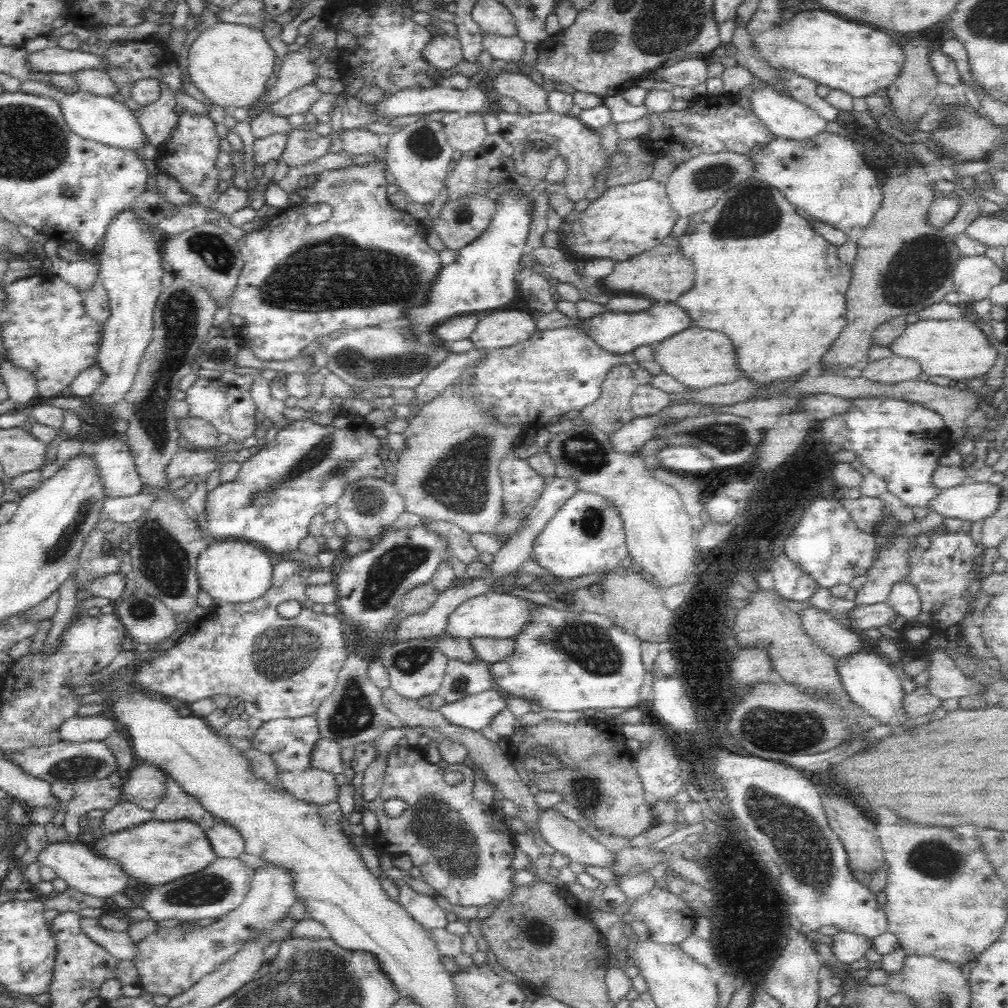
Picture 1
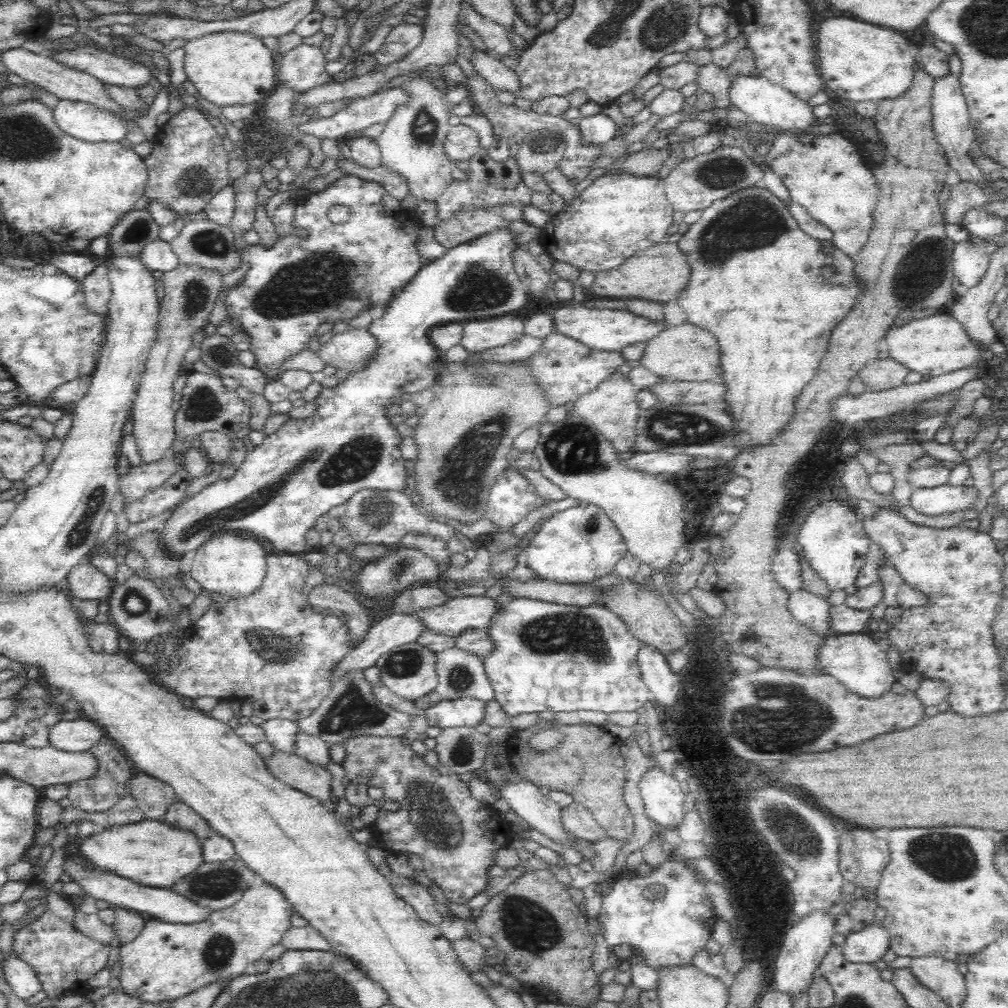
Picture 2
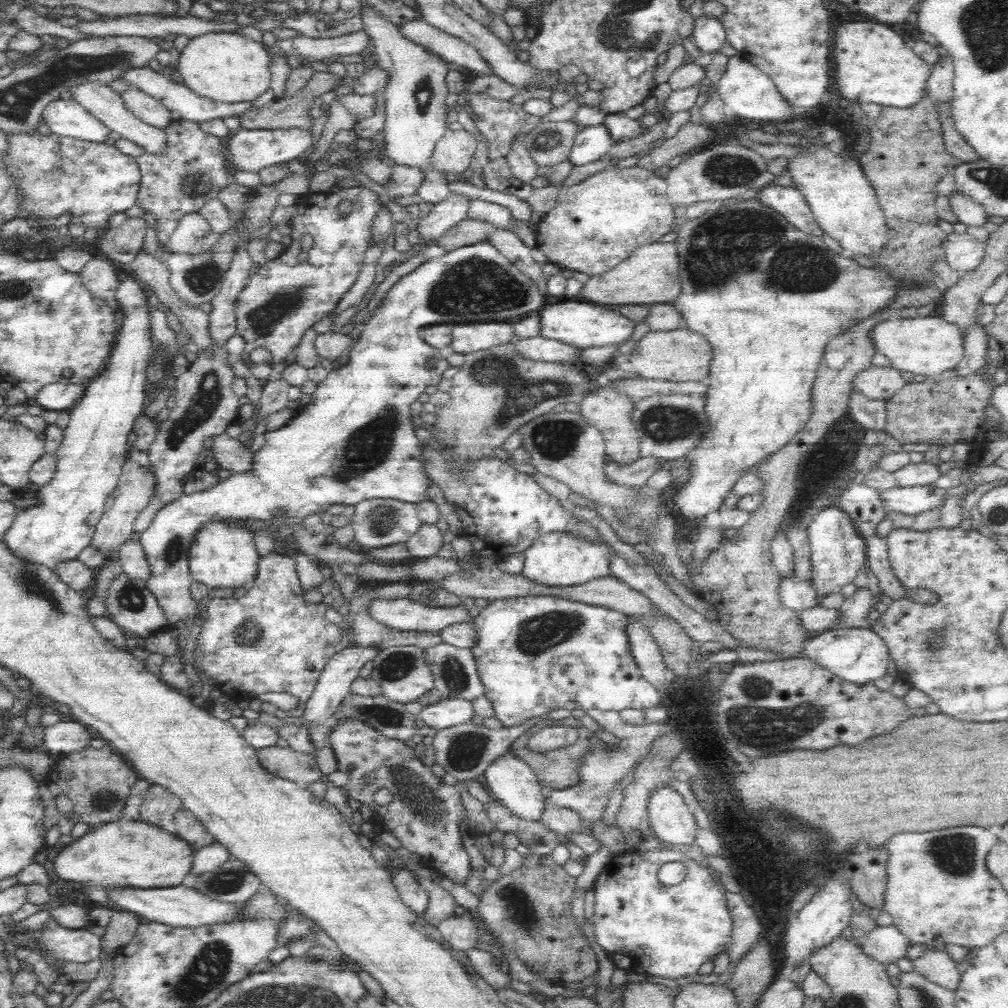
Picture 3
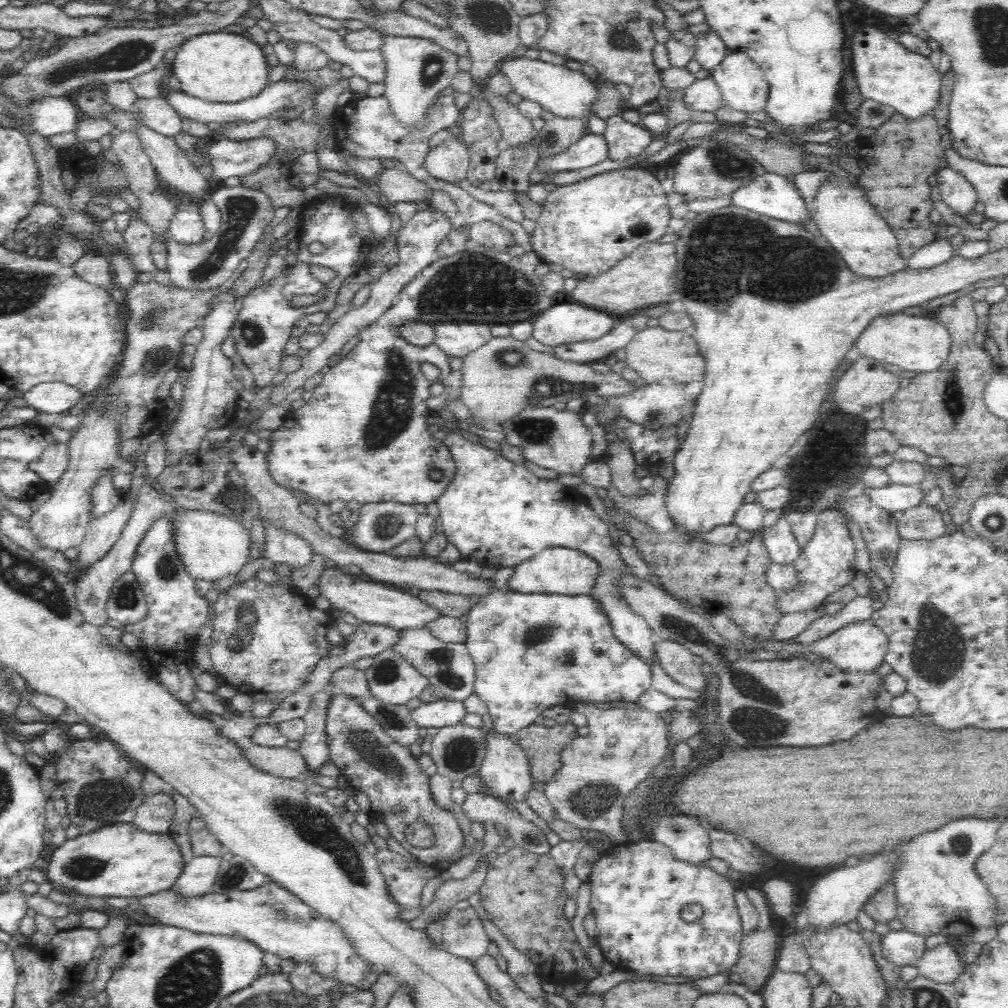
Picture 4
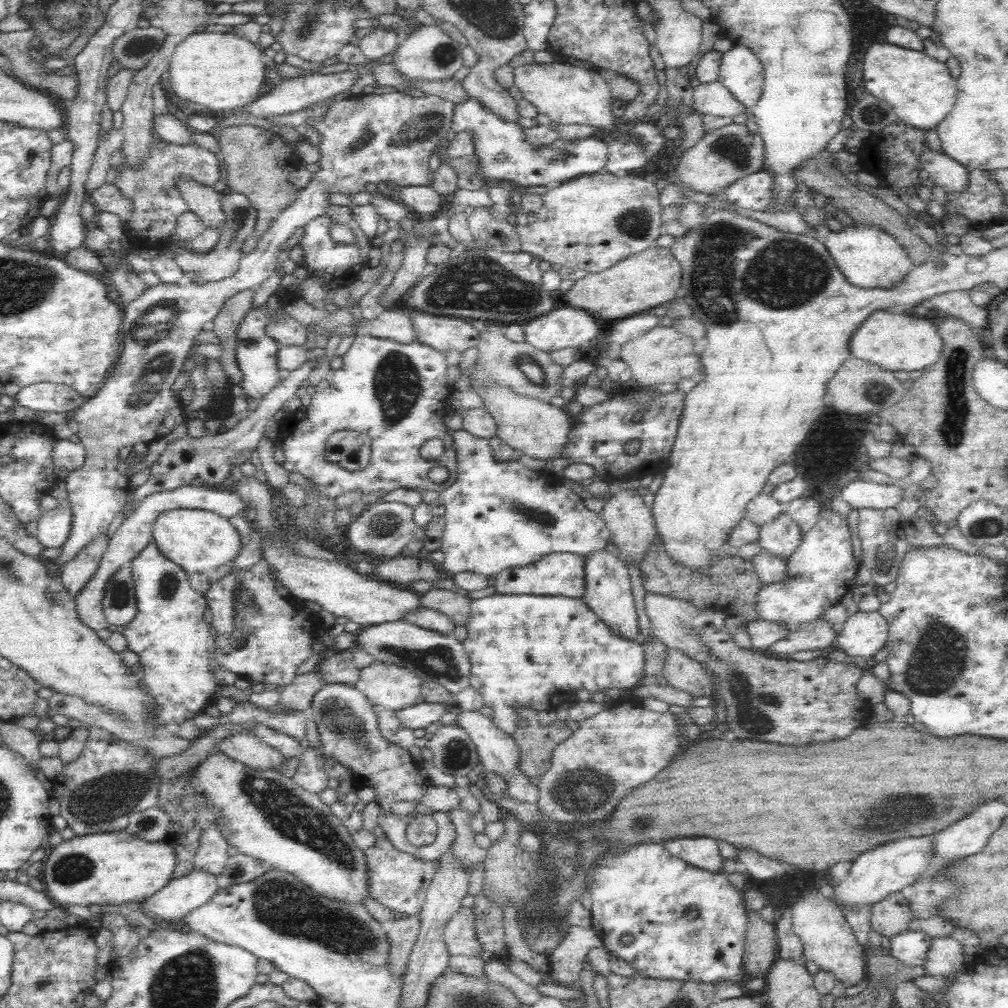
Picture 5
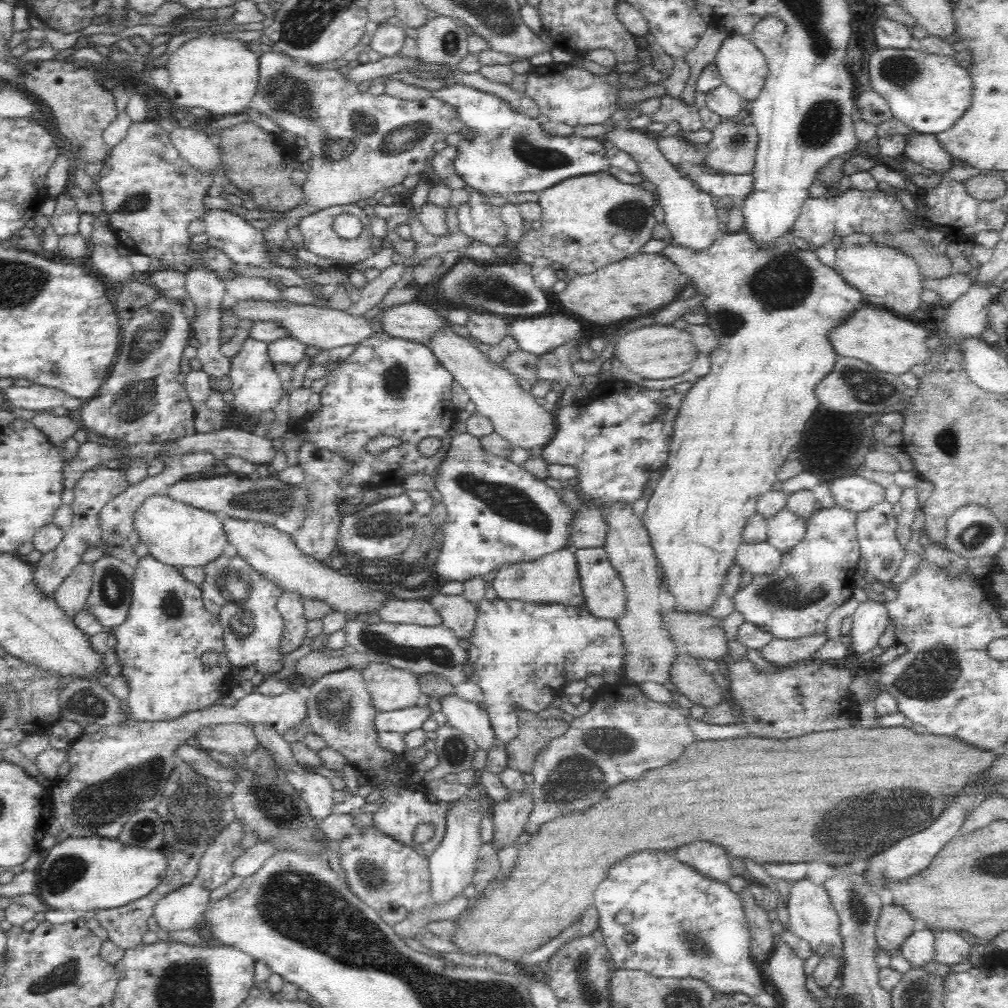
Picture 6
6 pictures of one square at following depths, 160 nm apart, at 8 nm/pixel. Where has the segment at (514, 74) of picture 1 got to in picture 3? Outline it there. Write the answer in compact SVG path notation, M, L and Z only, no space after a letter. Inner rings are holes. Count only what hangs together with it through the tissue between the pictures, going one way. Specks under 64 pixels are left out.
M423 18L407 22L400 29L408 40L431 50L447 62L464 66L478 76L494 75L492 67L473 46L430 26Z

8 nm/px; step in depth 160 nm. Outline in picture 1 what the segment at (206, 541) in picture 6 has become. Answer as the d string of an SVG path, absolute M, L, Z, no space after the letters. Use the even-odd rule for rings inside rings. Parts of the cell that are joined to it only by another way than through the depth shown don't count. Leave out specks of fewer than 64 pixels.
M218 540L198 557L197 573L201 589L207 592L216 604L242 604L262 598L273 583L275 556L246 541Z

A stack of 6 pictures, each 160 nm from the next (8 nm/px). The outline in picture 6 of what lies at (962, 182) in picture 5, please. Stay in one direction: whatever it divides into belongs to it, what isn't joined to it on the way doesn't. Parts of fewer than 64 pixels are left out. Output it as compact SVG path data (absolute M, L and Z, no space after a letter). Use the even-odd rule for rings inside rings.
M916 133L906 137L905 155L912 162L933 173L940 172L942 177L952 170L953 159L940 146L935 135Z

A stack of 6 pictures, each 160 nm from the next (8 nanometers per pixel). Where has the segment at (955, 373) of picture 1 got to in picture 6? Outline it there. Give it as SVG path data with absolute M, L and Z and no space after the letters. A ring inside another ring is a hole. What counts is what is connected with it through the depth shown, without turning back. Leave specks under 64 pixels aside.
M869 305L868 308L857 310L849 319L834 328L830 341L838 355L857 358L882 372L900 376L913 366L928 364L932 358L930 337L926 327L909 318L900 317L885 307Z

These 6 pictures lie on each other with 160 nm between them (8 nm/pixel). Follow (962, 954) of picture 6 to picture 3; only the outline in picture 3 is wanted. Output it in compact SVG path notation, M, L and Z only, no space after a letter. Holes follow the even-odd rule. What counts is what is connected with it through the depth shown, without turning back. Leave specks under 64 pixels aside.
M926 950L912 962L913 971L926 980L942 986L954 994L958 990L961 981L961 974L957 969L959 964L950 957L950 954L946 953L946 950Z

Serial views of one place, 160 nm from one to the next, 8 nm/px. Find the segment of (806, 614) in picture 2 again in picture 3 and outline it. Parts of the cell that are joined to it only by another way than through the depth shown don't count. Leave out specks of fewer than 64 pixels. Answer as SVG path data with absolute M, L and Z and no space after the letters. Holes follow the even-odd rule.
M795 574L790 578L781 579L779 595L786 608L799 613L816 608L821 600L813 584L798 579Z

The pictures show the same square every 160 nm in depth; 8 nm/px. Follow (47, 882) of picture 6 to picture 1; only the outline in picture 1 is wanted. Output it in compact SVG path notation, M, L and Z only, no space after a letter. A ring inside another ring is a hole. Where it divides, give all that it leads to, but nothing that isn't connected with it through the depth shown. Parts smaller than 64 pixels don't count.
M185 820L176 821L150 821L136 826L132 830L122 830L116 834L104 835L102 838L93 844L92 849L99 855L101 854L104 858L110 858L118 861L124 872L132 880L140 880L142 884L166 884L166 882L172 882L177 878L194 874L199 870L204 870L207 866L210 866L219 856L214 852L212 845L210 844L207 833L198 826L197 823Z

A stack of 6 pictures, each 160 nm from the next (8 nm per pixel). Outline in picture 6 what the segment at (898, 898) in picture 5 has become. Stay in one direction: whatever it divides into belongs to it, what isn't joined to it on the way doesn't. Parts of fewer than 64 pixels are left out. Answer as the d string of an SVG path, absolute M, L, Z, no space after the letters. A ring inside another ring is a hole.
M895 902L882 906L875 928L878 947L887 953L898 950L913 931L914 918L906 908Z

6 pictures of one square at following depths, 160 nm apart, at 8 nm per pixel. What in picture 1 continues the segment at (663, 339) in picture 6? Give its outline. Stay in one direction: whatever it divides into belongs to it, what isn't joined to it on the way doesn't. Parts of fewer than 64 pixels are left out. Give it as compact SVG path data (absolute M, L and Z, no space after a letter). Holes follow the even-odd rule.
M694 324L688 330L682 330L682 333L674 334L668 340L658 343L655 360L664 373L678 379L684 386L698 391L718 386L720 382L730 384L742 378L730 338L722 332L705 330Z

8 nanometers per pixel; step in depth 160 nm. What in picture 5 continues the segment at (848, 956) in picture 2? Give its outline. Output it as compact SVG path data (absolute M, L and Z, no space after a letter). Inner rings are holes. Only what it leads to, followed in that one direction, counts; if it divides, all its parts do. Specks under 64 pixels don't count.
M905 930L891 937L888 951L903 966L922 967L933 939L924 932Z

